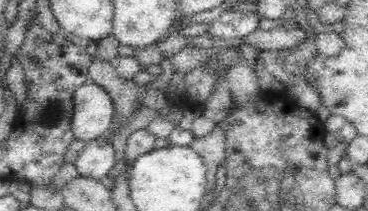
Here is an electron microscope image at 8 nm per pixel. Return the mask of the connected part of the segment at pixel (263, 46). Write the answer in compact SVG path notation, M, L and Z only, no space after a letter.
M279 26L271 30L257 29L255 32L243 37L243 44L252 45L262 51L284 50L288 51L305 42L306 31L298 29L280 29Z

